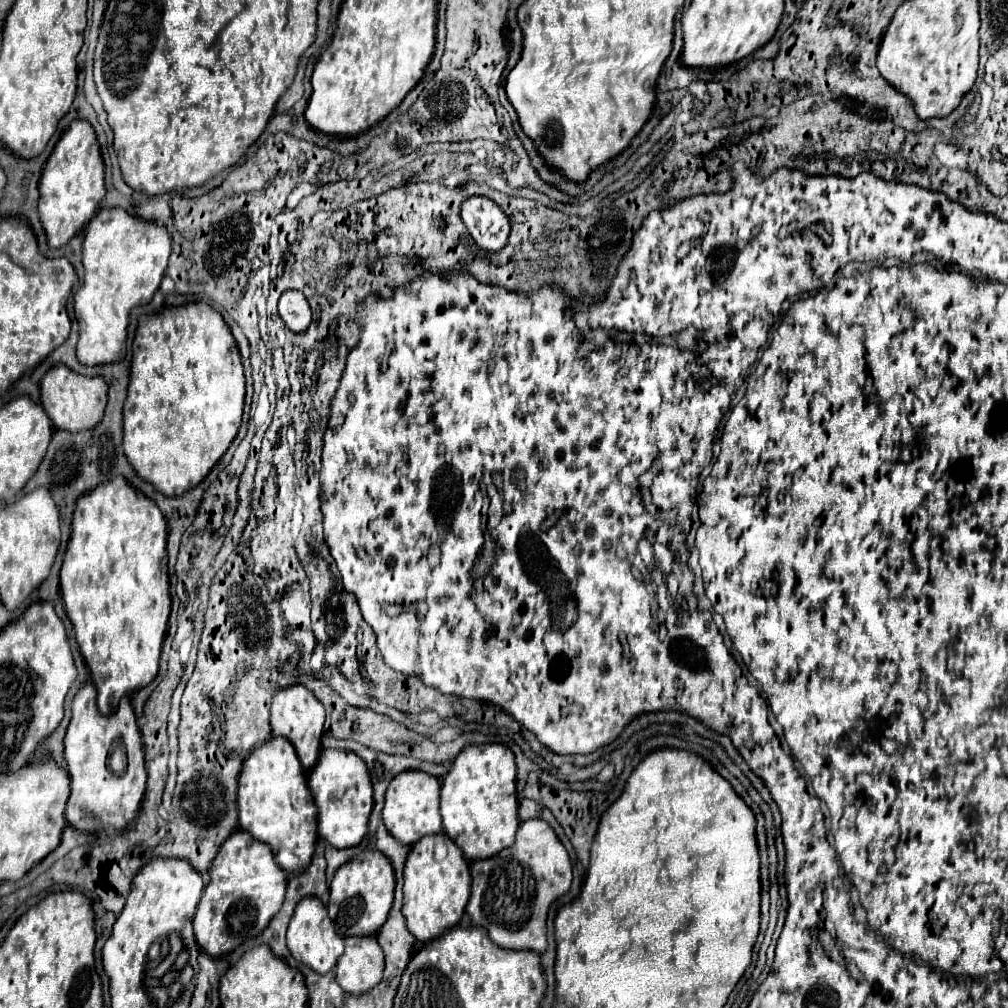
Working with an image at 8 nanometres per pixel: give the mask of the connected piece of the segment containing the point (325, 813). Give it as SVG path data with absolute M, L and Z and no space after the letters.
M323 750L309 778L309 790L319 808L319 836L335 848L351 848L361 844L373 810L373 786L367 764L355 752Z

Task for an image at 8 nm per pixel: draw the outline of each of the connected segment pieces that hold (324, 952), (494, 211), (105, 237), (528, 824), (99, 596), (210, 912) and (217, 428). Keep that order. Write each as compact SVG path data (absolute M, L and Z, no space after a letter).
M305 898L305 900L299 902L299 906L295 908L295 914L293 914L291 922L289 922L287 946L289 946L295 960L307 964L317 974L327 974L329 970L335 968L337 960L343 954L343 940L335 934L333 922L329 922L327 908L325 908L325 904L321 900Z
M473 196L461 206L461 218L479 248L499 252L509 242L509 216L489 198Z
M101 208L85 230L83 242L83 266L85 278L81 288L75 294L75 316L79 320L79 344L77 344L77 358L81 364L97 366L97 364L111 364L119 362L125 356L125 342L127 342L127 326L129 326L129 312L135 306L147 304L155 290L159 288L167 260L171 254L171 236L167 228L157 226L155 222L139 220L127 214L123 208Z
M531 818L521 822L517 830L517 840L511 848L501 850L501 854L485 860L485 862L471 862L471 898L467 904L467 912L475 926L481 926L489 932L489 938L497 942L497 946L507 950L533 950L543 954L547 950L547 914L551 904L569 892L573 882L573 864L565 850L565 846L555 836L553 828L541 820Z
M115 476L77 500L73 532L61 566L61 596L67 616L73 622L81 654L91 670L97 688L97 706L109 716L119 708L125 694L145 688L159 672L159 656L171 614L171 594L167 576L165 532L167 522L155 502L133 490L125 478Z
M233 832L217 852L209 868L209 884L203 890L201 902L193 918L195 940L211 958L219 958L247 940L257 938L277 914L283 904L287 874L277 866L267 844L255 840L251 834Z
M207 302L171 306L145 316L133 340L129 396L125 402L123 450L139 478L165 496L183 496L201 484L239 432L245 404L245 376L237 342L223 316Z

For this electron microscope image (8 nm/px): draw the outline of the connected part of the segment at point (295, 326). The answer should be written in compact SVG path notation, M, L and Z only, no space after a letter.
M287 290L279 298L279 314L289 330L303 334L311 324L311 306L303 292L299 290Z

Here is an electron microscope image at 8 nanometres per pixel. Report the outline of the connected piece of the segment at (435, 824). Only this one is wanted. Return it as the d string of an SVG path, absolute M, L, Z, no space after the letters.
M409 770L395 776L387 788L383 822L391 836L407 846L417 842L417 838L441 832L441 814L439 814L439 780L427 772Z

